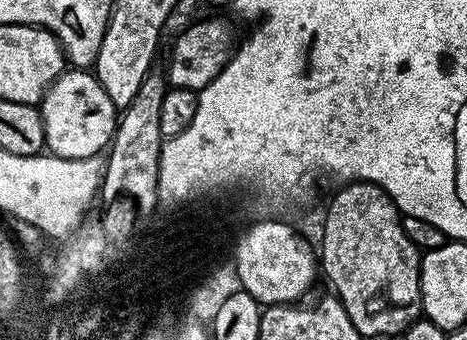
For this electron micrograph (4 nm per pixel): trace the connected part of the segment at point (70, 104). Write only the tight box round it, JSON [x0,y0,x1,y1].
[40,69,120,159]

